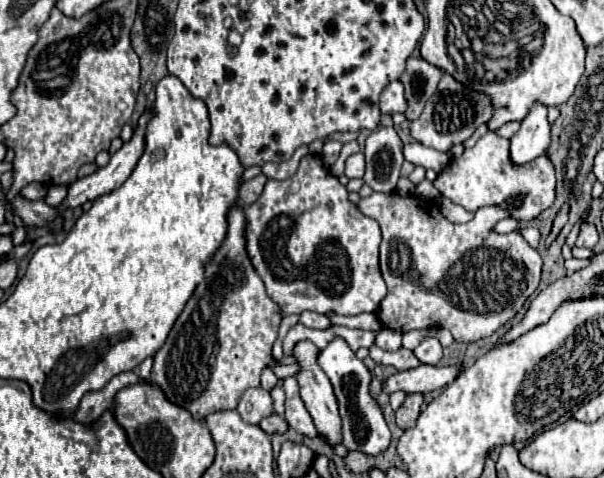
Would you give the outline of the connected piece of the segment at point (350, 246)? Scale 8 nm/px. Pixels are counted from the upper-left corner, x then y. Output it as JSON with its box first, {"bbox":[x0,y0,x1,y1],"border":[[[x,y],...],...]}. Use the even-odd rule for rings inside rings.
{"bbox":[246,154,386,316],"border":[[[306,154],[300,160],[300,166],[296,170],[296,174],[290,180],[268,180],[264,186],[262,196],[246,208],[248,212],[248,256],[258,272],[258,276],[262,278],[268,296],[272,296],[272,300],[276,300],[276,304],[280,304],[284,316],[288,314],[300,314],[304,310],[314,310],[320,314],[328,314],[328,312],[338,312],[344,316],[352,316],[352,314],[362,314],[362,312],[376,312],[380,300],[386,296],[386,284],[380,276],[380,268],[378,268],[378,244],[380,244],[380,226],[376,224],[376,220],[364,216],[356,204],[352,204],[348,200],[348,190],[338,182],[338,178],[324,166],[322,158],[318,154]],[[282,250],[286,250],[288,258],[282,258]]]}

